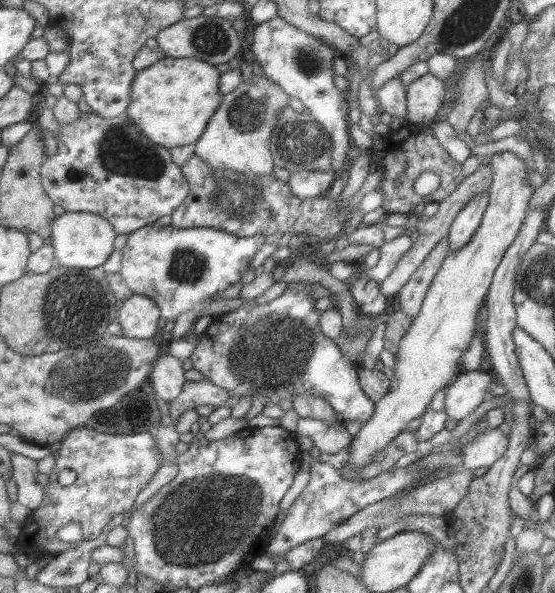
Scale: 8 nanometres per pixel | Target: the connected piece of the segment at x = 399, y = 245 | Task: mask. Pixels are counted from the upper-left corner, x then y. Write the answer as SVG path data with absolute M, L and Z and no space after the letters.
M401 233L393 241L385 243L381 248L381 259L375 267L361 270L361 275L368 276L370 280L384 282L394 272L398 261L410 250L414 235Z

